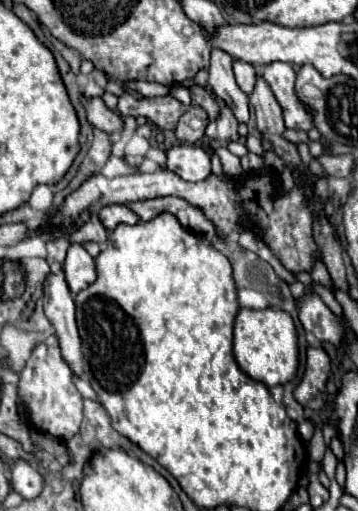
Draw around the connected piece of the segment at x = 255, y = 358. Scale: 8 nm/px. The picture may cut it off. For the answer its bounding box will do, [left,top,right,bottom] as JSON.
[234,309,298,387]

